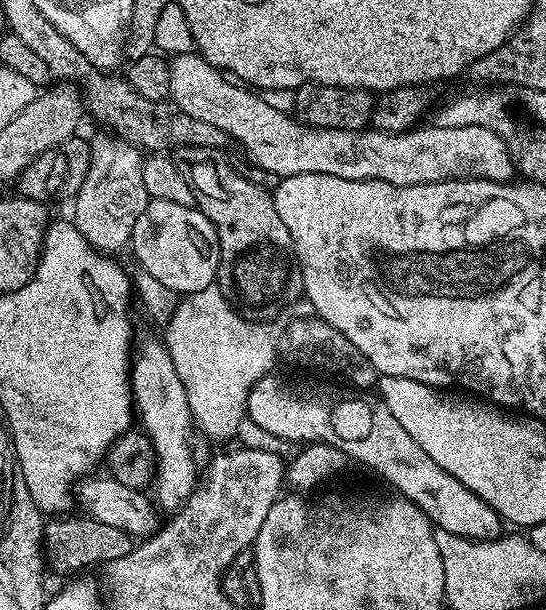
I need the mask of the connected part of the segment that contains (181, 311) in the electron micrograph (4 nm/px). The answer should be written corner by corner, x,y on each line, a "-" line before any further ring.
214,285
207,289
199,289
199,293
184,296
176,304
169,323
163,327
163,342
175,365
175,373
179,373
179,381
183,381
183,389
187,393
194,422
198,430
201,429
213,443
237,439
239,425
247,417
249,390
274,370
273,362
277,359
277,351
279,355
279,340
283,335
282,324
252,323
240,314
244,315
221,292
221,288

